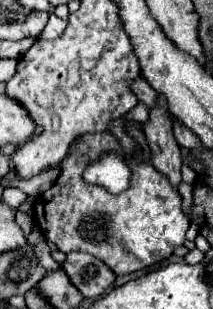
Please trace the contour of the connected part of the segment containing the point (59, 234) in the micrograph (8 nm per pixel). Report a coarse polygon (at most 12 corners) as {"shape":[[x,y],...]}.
{"shape":[[109,131],[80,136],[36,202],[44,236],[124,276],[168,260],[190,220],[146,158],[118,196],[82,180]]}

